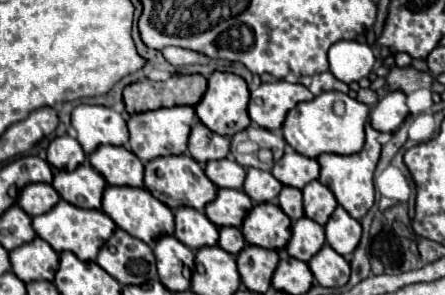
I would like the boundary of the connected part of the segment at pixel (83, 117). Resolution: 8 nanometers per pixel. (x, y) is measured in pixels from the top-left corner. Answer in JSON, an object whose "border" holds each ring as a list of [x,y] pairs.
{"border":[[[79,105],[71,113],[71,125],[77,131],[77,141],[89,155],[99,145],[125,145],[129,131],[125,119],[103,105]]]}

